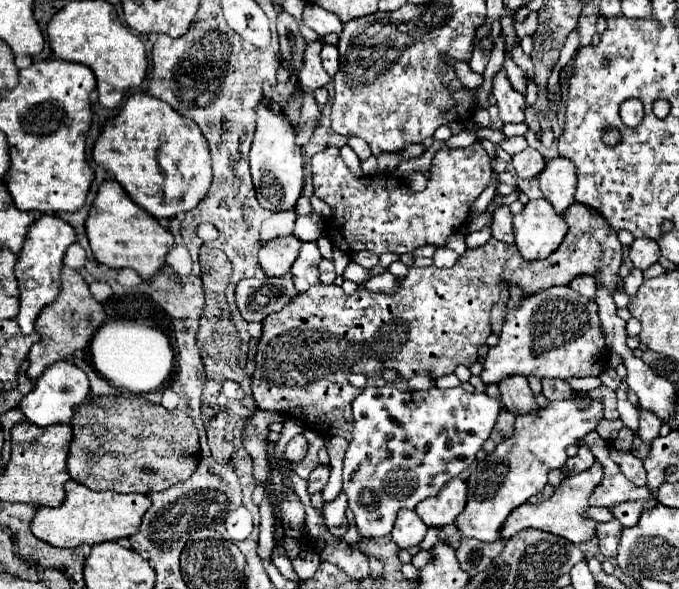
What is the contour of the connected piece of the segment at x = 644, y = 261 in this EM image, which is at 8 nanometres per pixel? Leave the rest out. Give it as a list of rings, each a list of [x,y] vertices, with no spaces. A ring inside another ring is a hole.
[[[640,238],[640,240],[634,240],[634,244],[630,246],[630,260],[640,270],[646,270],[652,264],[656,264],[658,258],[660,258],[660,250],[652,240]]]

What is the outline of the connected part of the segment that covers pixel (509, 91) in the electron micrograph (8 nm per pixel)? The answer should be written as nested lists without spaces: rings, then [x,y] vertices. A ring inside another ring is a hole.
[[[502,68],[492,82],[492,94],[496,98],[496,106],[500,108],[500,118],[504,124],[508,122],[524,122],[524,94],[516,92]]]

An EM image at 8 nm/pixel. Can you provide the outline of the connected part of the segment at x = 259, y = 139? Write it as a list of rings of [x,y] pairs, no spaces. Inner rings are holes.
[[[262,102],[258,108],[258,126],[256,126],[256,136],[250,150],[250,172],[252,172],[252,182],[256,188],[256,198],[260,206],[272,212],[292,210],[296,206],[298,196],[302,194],[304,156],[302,156],[302,148],[294,144],[294,136],[296,134],[288,118],[282,112],[274,114],[268,102]]]

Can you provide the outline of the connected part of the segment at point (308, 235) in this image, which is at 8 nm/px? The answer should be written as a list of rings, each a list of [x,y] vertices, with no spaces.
[[[308,214],[308,216],[298,216],[296,218],[296,226],[294,226],[294,236],[300,242],[316,242],[320,238],[324,230],[322,220],[316,214]]]

